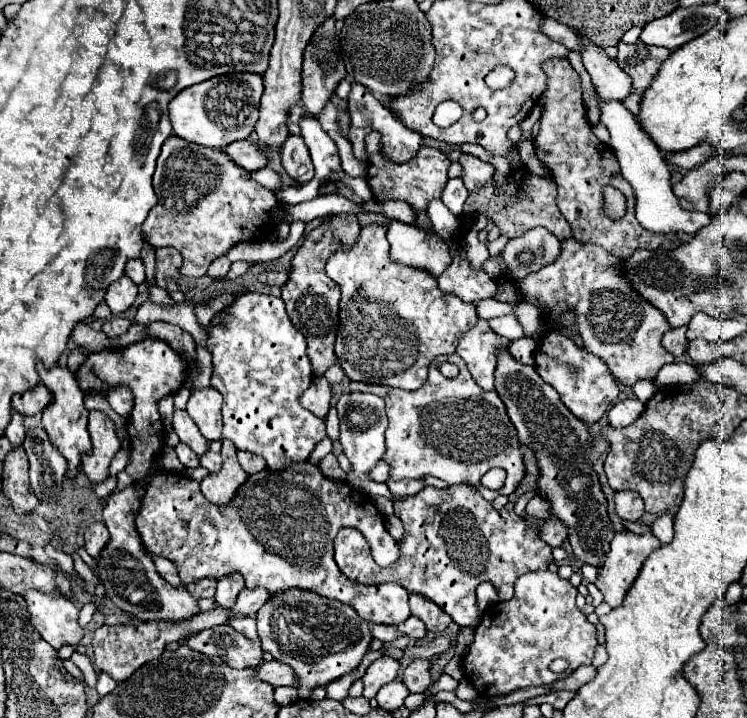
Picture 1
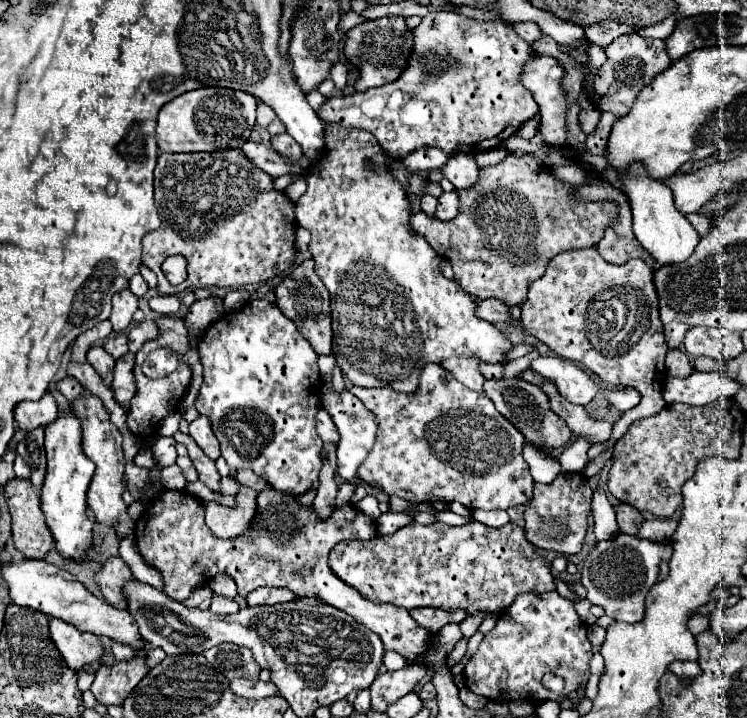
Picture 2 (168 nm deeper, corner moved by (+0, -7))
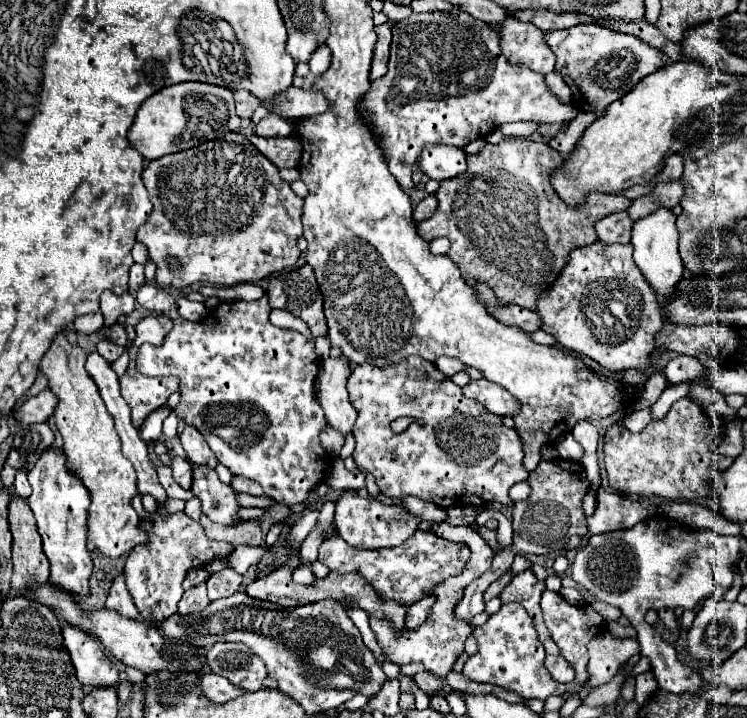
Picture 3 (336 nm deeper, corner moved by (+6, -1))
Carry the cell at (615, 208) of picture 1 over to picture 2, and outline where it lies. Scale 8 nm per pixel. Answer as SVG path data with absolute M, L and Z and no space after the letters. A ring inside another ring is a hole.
M510 154L504 162L496 166L488 166L480 170L480 180L474 184L474 188L468 190L458 190L460 194L460 214L454 220L442 222L436 218L426 216L422 210L410 216L410 226L416 234L424 236L430 246L446 258L452 268L454 268L454 280L472 296L476 298L498 298L506 302L508 306L520 306L522 300L526 300L528 286L544 276L544 270L548 262L566 250L574 248L592 248L602 240L606 228L612 224L612 220L618 220L618 204L612 200L602 200L602 202L582 202L574 200L570 196L570 184L558 182L552 178L550 170L542 164L538 164L532 156L514 156ZM478 194L510 194L510 196L500 196L494 202L484 202L484 210L478 218ZM528 194L544 194L544 204Z

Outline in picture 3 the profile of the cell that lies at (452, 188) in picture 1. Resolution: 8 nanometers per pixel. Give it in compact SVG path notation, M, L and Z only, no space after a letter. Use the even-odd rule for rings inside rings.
M426 196L414 210L412 210L412 222L414 226L418 226L422 220L430 218L436 212L436 198L434 196Z

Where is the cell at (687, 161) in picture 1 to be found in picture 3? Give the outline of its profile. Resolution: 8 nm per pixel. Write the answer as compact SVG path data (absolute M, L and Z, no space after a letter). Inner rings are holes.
M672 154L666 158L666 164L664 164L664 170L660 172L660 182L670 182L670 180L676 180L682 176L682 156L680 154Z

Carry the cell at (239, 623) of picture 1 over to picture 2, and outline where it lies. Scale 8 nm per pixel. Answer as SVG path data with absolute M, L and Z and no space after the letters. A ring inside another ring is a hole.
M218 574L210 580L210 588L216 596L224 596L224 598L236 598L238 592L236 592L236 584L234 580L228 576L228 574Z

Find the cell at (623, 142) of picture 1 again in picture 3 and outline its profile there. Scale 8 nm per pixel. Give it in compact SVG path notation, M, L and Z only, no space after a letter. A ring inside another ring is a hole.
M656 210L644 220L634 222L632 228L632 246L634 246L634 262L650 288L656 292L658 302L666 302L674 292L676 284L682 280L682 260L678 256L678 230L676 230L676 216L670 210Z

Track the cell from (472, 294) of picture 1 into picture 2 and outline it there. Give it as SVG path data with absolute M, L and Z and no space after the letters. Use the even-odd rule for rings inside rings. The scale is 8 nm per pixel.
M474 298L476 302L476 316L482 318L482 320L488 320L492 324L498 324L498 322L512 322L510 314L508 314L508 306L504 302L500 302L498 298Z

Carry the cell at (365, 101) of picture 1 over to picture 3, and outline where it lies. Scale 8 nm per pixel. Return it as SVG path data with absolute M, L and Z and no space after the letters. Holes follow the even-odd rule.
M320 44L310 56L310 72L318 76L328 68L328 64L330 64L330 50L326 44Z

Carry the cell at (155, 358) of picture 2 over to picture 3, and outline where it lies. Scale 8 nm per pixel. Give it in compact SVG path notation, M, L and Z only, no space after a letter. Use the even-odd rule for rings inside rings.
M144 284L136 292L136 302L148 312L164 314L174 322L164 346L144 344L140 348L138 370L148 376L176 376L180 380L180 406L174 410L178 420L194 426L208 442L216 460L234 476L258 482L266 496L286 506L304 502L310 490L324 480L328 470L328 454L320 444L320 432L328 422L314 390L320 364L314 352L314 338L308 340L298 332L276 328L268 318L270 306L266 294L254 302L220 302L220 306L202 322L180 318L174 296L152 284Z

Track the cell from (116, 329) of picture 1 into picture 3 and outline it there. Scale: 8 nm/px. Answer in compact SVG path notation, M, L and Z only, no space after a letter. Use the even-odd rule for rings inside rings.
M104 340L98 342L98 354L100 354L106 362L114 362L114 360L118 360L118 358L122 356L122 352L124 352L124 348L116 346L114 342L104 342Z

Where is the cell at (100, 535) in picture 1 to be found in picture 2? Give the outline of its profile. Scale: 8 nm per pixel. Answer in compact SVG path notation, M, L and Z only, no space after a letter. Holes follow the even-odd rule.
M110 556L94 574L94 580L96 580L104 600L110 602L112 606L124 604L124 596L120 590L122 590L122 584L126 584L126 580L130 580L130 578L132 578L132 572L120 556Z

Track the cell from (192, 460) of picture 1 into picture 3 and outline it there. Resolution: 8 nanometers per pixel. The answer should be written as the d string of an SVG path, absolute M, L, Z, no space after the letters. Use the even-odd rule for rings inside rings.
M176 456L172 460L172 476L174 476L178 486L182 486L184 490L190 490L190 486L192 486L192 466L184 458Z

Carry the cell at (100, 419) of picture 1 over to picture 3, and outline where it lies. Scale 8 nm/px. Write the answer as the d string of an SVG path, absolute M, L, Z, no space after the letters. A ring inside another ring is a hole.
M56 334L52 344L50 344L50 350L40 360L40 372L48 378L48 388L60 400L58 406L56 406L56 412L54 412L54 424L56 424L56 428L58 428L62 440L64 440L62 452L66 456L66 466L72 474L76 474L80 478L80 482L90 492L90 500L92 500L90 510L88 510L88 544L90 544L90 550L96 550L98 554L108 556L108 558L120 558L120 556L128 554L134 546L148 542L148 534L142 530L140 518L132 508L132 498L138 494L136 474L132 470L132 464L120 452L120 438L116 434L114 420L108 414L100 394L96 390L96 384L92 382L90 374L84 368L86 356L88 356L88 352L82 350L78 344L70 344L64 334Z

